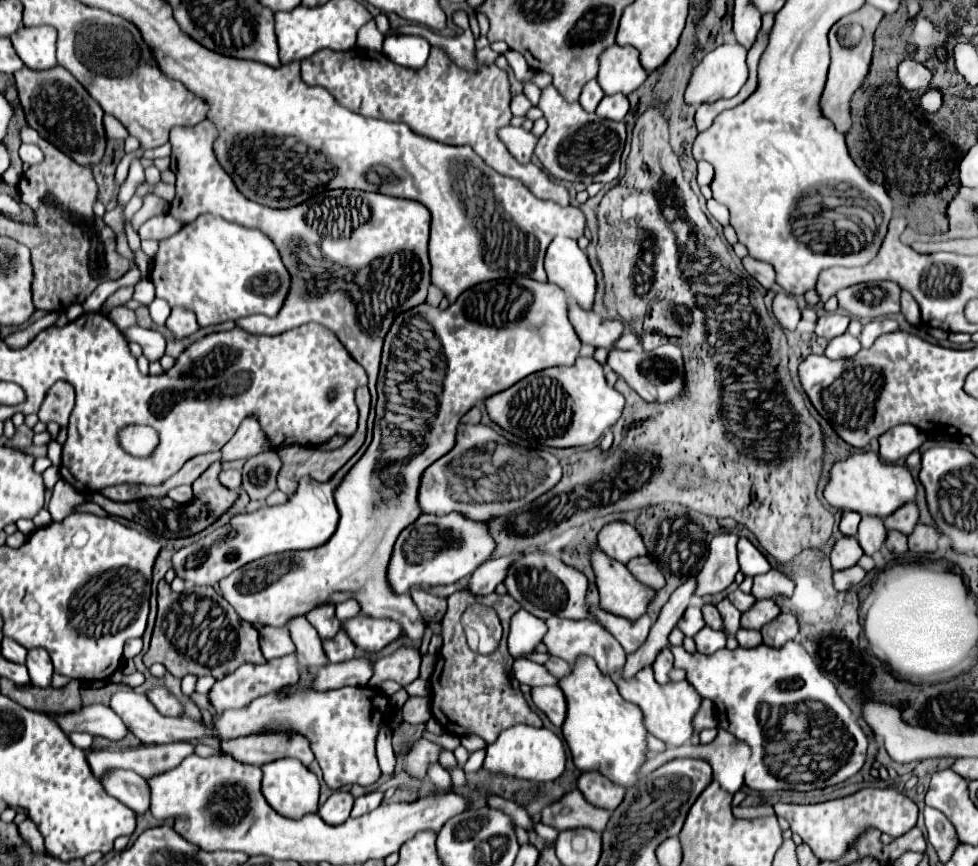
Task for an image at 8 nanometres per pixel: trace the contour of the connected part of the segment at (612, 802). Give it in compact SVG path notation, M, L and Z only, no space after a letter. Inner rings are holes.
M583 772L577 778L577 788L589 804L605 810L615 810L625 796L625 788L619 784L611 784L609 780L605 780L605 776L599 774L601 772Z

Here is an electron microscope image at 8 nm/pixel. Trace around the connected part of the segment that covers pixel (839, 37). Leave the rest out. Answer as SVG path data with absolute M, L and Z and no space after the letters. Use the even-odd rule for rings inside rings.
M865 4L857 12L841 18L829 32L829 48L831 48L831 66L829 66L829 78L821 96L821 110L823 116L829 118L839 132L847 132L851 126L849 118L849 100L853 92L863 84L869 64L871 64L871 50L873 50L873 32L877 24L881 22L883 12Z

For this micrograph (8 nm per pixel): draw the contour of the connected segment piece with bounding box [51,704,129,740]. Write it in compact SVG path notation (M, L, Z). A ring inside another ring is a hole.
M89 704L81 712L69 712L69 716L51 716L65 734L89 732L93 736L105 736L109 740L121 740L129 734L123 720L103 704Z

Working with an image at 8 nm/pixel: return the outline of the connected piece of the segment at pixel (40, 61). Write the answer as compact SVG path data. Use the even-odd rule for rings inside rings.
M21 26L11 36L11 42L25 66L33 70L47 70L57 66L55 58L57 30L53 26L31 26L31 28Z

